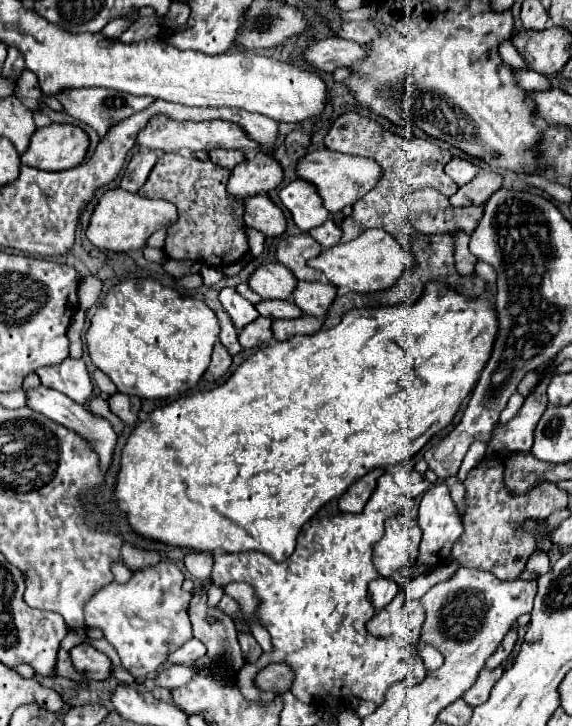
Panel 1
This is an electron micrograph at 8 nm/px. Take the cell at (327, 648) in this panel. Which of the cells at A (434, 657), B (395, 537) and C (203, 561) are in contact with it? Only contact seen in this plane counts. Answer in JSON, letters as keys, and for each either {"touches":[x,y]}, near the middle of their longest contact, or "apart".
{"A":{"touches":[423,663]},"B":{"touches":[380,539]},"C":{"touches":[211,567]}}

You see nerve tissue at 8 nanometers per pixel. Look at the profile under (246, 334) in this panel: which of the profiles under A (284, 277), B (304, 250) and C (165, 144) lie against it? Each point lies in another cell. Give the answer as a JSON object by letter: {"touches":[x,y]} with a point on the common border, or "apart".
{"A":"apart","B":"apart","C":"apart"}

